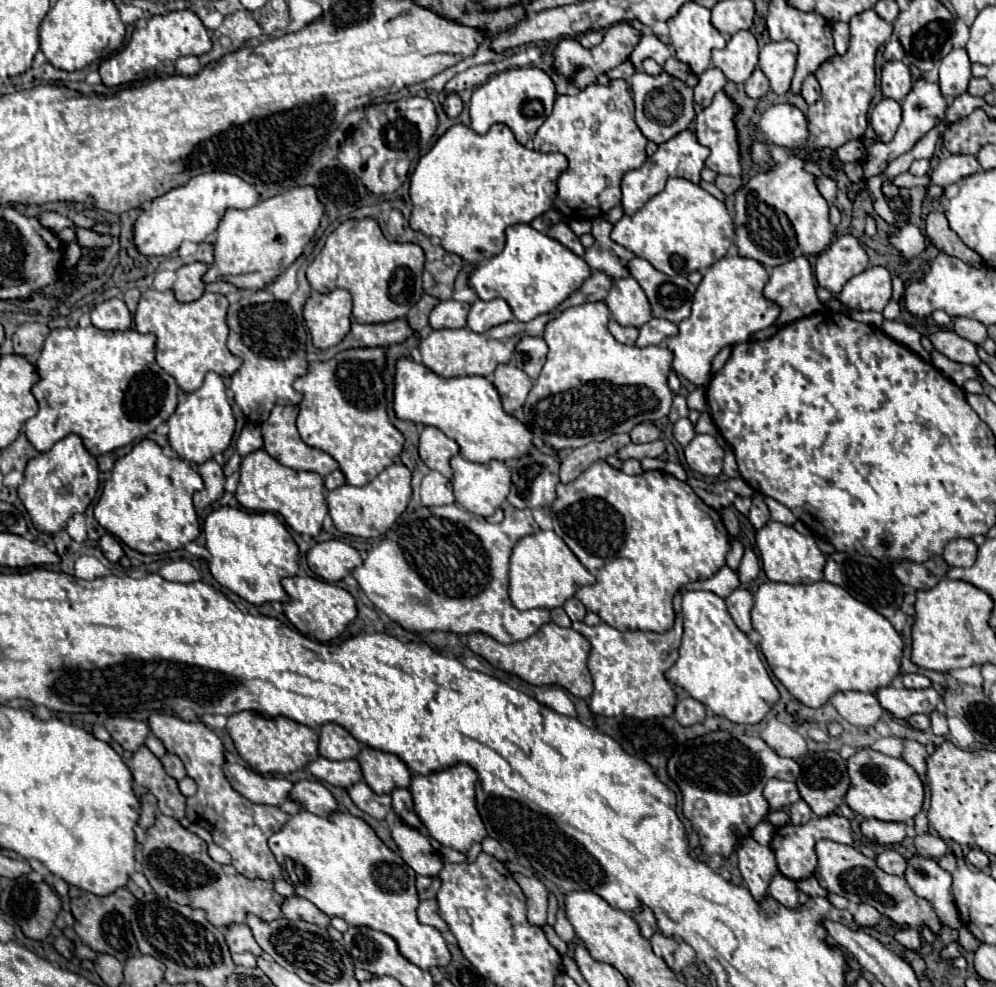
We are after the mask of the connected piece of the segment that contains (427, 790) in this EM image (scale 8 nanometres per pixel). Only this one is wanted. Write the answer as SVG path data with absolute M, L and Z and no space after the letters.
M455 764L451 768L431 772L427 776L413 776L409 786L415 802L415 812L427 826L429 836L433 836L443 846L463 854L471 848L473 842L483 842L483 838L487 836L475 804L475 782L477 774L471 766Z

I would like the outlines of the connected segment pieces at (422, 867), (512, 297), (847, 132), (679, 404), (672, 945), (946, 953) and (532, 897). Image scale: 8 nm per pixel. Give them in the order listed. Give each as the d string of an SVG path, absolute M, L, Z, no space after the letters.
M395 818L395 824L391 828L391 836L399 848L401 858L421 876L437 876L443 868L443 860L439 852L433 850L427 836L423 836L419 830L407 826L401 818Z
M513 224L505 230L505 236L507 242L503 252L477 266L469 282L481 300L507 300L515 318L521 322L557 310L557 306L579 290L579 286L591 276L591 268L581 256L547 234L537 232L529 224Z
M865 10L851 18L851 42L847 54L837 54L815 72L815 78L821 84L821 100L815 102L815 106L809 106L809 138L805 148L837 150L845 142L865 134L867 112L875 94L875 52L891 38L891 34L893 26L875 10Z
M675 396L673 398L673 406L671 406L671 412L669 412L669 418L671 418L671 422L675 422L675 420L679 420L679 418L683 418L683 416L687 416L689 414L689 408L687 408L687 400L685 400L685 396Z
M655 932L649 942L651 942L653 952L657 956L661 956L669 966L673 966L673 954L675 954L675 948L677 948L677 940L675 938L667 938L661 932Z
M955 929L950 930L949 942L947 942L945 948L941 950L941 958L957 958L957 956L961 956L961 950L957 941L958 931Z
M519 872L513 874L519 882L521 890L527 896L527 918L535 926L543 926L547 922L547 888L541 884L539 878L529 878Z

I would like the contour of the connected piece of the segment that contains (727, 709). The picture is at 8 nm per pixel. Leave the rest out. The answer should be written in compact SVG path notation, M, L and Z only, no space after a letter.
M685 592L683 618L679 658L667 672L667 680L685 688L717 716L737 724L761 722L777 704L779 690L775 688L757 646L733 622L725 600L715 592Z

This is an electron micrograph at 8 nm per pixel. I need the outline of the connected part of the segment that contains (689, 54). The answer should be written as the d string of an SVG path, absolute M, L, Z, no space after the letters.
M685 2L675 18L667 20L669 26L669 38L671 38L671 46L675 48L675 56L687 64L691 68L693 74L701 76L709 64L711 64L711 50L713 48L723 48L725 46L725 38L721 36L721 32L711 24L711 10L707 10L705 6L699 6L695 2Z

